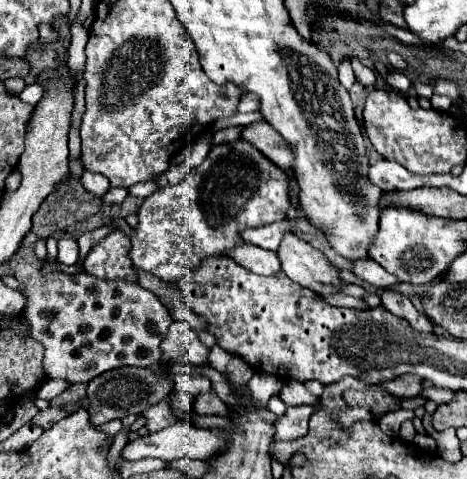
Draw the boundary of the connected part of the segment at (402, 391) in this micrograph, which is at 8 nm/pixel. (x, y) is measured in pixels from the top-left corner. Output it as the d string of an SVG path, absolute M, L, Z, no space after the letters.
M405 374L405 376L399 376L395 380L381 382L379 386L397 398L413 398L421 392L421 378L415 378L413 374Z

